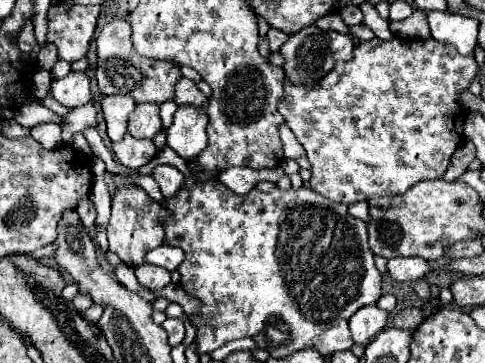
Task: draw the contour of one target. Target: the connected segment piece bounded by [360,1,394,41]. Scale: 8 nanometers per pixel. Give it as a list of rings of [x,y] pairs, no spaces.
[[[364,1],[364,3],[360,5],[360,9],[362,9],[362,13],[364,13],[364,23],[374,31],[374,35],[376,35],[380,41],[394,39],[392,31],[388,29],[388,21],[378,15],[378,11],[372,7],[372,3]]]

